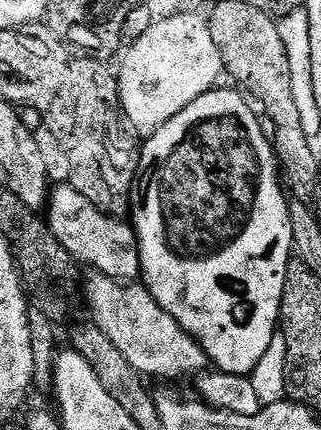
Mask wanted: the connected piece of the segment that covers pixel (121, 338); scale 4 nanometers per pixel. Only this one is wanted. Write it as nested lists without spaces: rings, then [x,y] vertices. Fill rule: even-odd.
[[[89,271],[87,275],[82,284],[82,296],[85,305],[88,304],[91,323],[110,338],[139,374],[172,380],[194,372],[203,373],[209,367],[209,358],[198,342],[156,304],[143,285],[121,282],[98,271]]]

